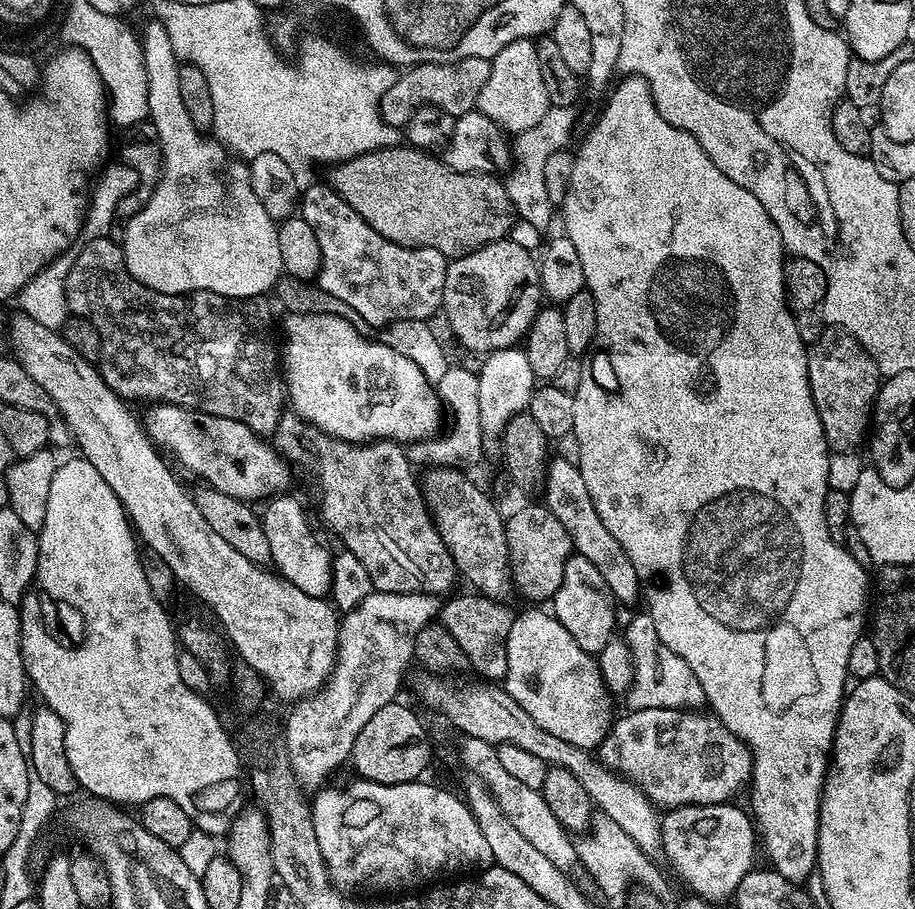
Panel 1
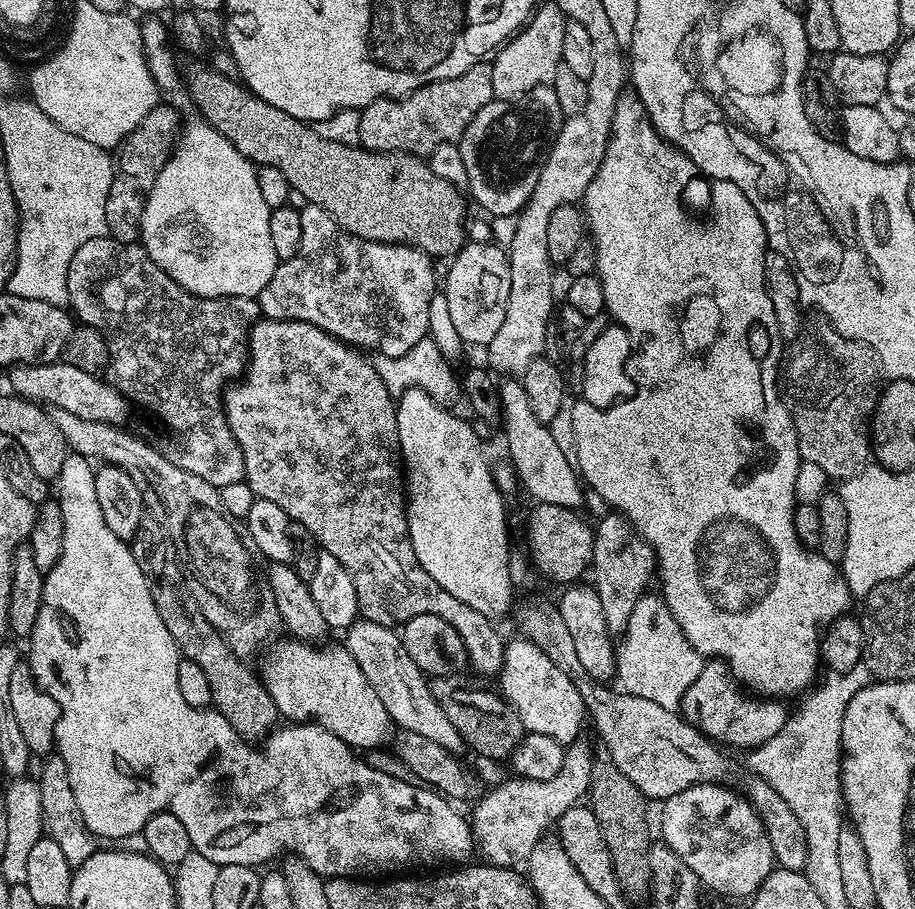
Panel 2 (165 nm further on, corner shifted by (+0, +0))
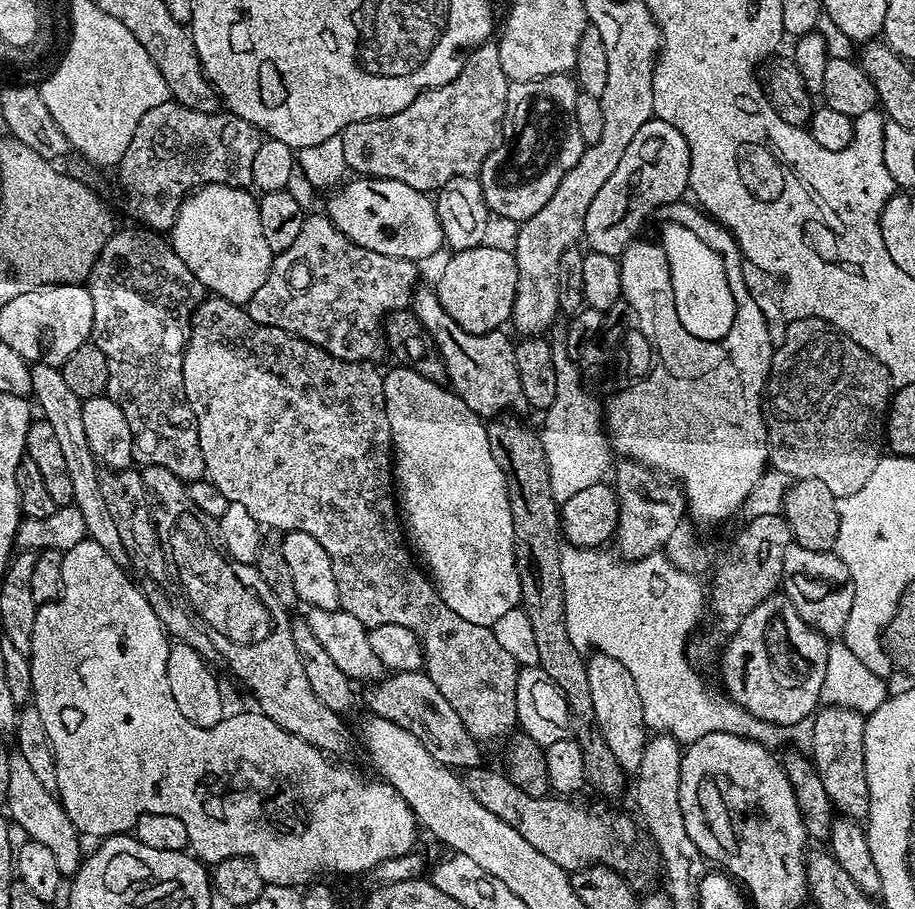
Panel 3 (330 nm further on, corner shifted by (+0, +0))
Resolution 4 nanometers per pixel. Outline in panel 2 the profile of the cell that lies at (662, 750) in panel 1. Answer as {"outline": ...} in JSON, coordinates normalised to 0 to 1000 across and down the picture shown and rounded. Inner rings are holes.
{"outline":[[[781,724],[770,729],[763,746],[753,757],[746,758],[741,770],[742,782],[753,796],[764,801],[784,820],[795,821],[797,824],[809,822],[810,825],[833,821],[833,816],[842,816],[846,807],[857,802],[863,783],[852,774],[856,773],[848,768],[832,768],[819,763],[807,751],[796,732]]]}

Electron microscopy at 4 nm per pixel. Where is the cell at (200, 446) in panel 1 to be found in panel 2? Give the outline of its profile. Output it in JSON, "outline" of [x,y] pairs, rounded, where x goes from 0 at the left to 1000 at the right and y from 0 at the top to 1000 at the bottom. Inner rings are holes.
{"outline":[[[69,398],[59,400],[20,400],[8,406],[9,418],[13,421],[12,430],[28,440],[37,440],[45,447],[56,447],[85,455],[85,460],[98,464],[116,464],[134,468],[140,458],[141,441],[117,417],[108,413],[85,407]]]}

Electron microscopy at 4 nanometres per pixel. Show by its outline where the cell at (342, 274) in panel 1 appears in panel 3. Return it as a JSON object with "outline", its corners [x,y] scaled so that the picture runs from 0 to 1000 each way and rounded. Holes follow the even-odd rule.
{"outline":[[[338,237],[317,275],[301,278],[291,310],[278,319],[278,328],[271,330],[269,338],[278,354],[304,359],[356,385],[365,394],[415,398],[422,392],[420,353],[427,343],[445,340],[451,333],[457,320],[455,307],[459,304],[455,295],[458,295],[456,287],[409,279],[409,275],[383,266],[383,262],[364,249],[357,237]]]}

